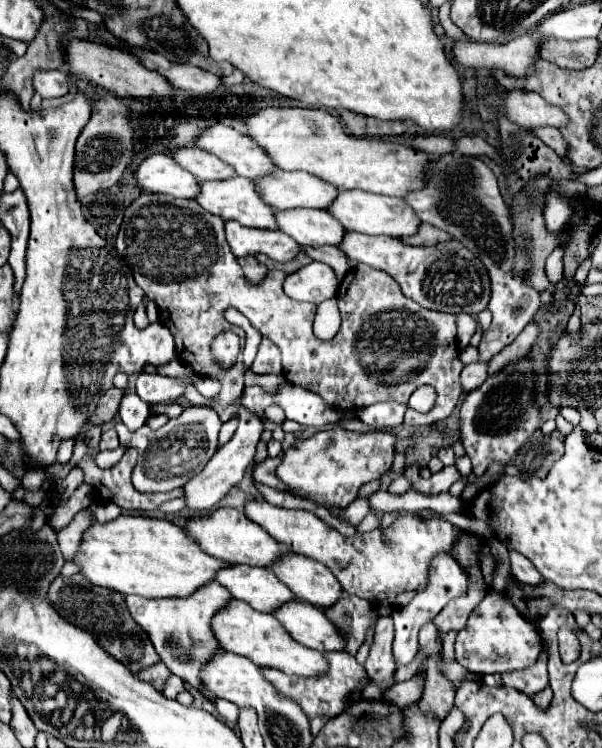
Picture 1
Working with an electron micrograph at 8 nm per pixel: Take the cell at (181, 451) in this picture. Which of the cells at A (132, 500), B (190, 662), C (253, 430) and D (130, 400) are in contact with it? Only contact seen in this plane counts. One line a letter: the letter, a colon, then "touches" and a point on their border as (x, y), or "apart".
A: touches (141, 490)
B: apart
C: touches (203, 468)
D: touches (129, 428)

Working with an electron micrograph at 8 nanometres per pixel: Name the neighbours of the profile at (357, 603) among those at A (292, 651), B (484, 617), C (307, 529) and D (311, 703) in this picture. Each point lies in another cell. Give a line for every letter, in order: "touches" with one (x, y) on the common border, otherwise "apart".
A: apart
B: apart
C: touches (360, 596)
D: touches (348, 653)

